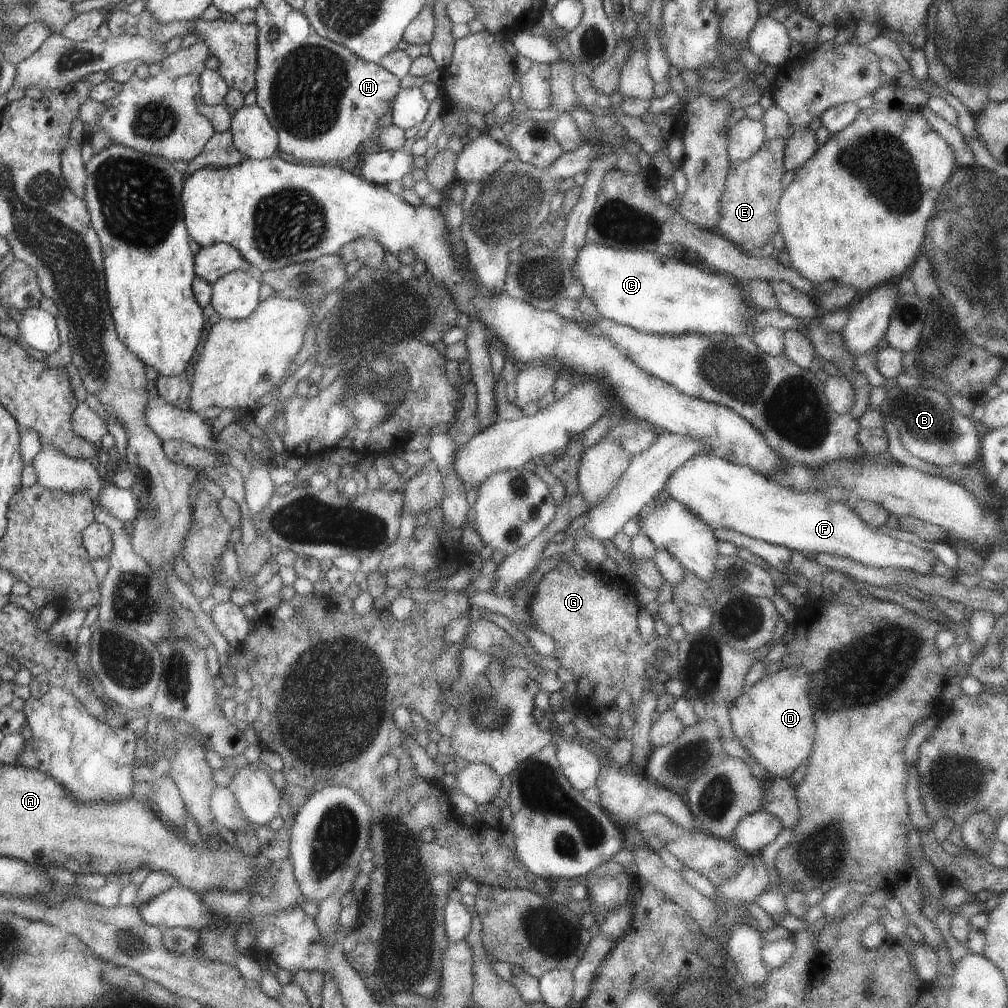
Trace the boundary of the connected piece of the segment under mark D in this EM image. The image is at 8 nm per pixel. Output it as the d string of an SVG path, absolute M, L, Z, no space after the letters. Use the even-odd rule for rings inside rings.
M782 668L779 672L766 675L752 687L746 688L743 694L729 708L731 728L734 736L740 741L748 758L754 759L764 767L769 777L788 779L812 752L814 743L814 710L810 700L811 676L804 668Z

